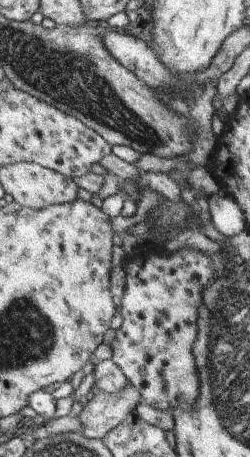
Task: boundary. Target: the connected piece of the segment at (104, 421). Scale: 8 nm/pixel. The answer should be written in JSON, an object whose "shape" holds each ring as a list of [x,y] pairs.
{"shape":[[[127,382],[125,388],[117,394],[106,394],[94,389],[85,406],[76,409],[75,415],[81,422],[80,433],[85,438],[101,439],[114,428],[129,412],[134,411],[141,399],[137,388]]]}

